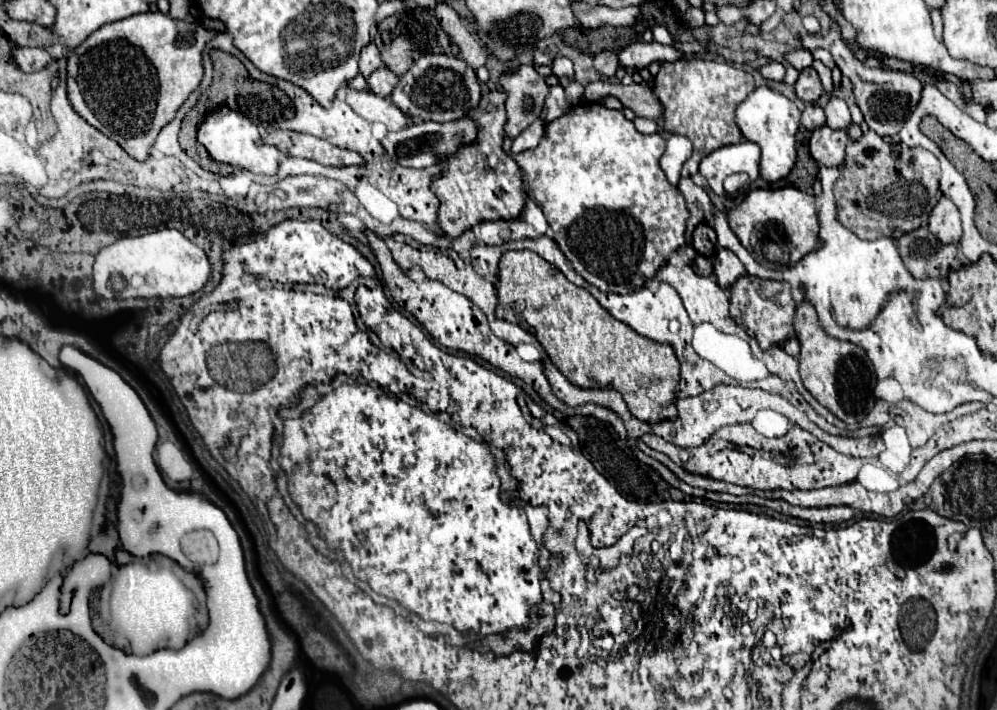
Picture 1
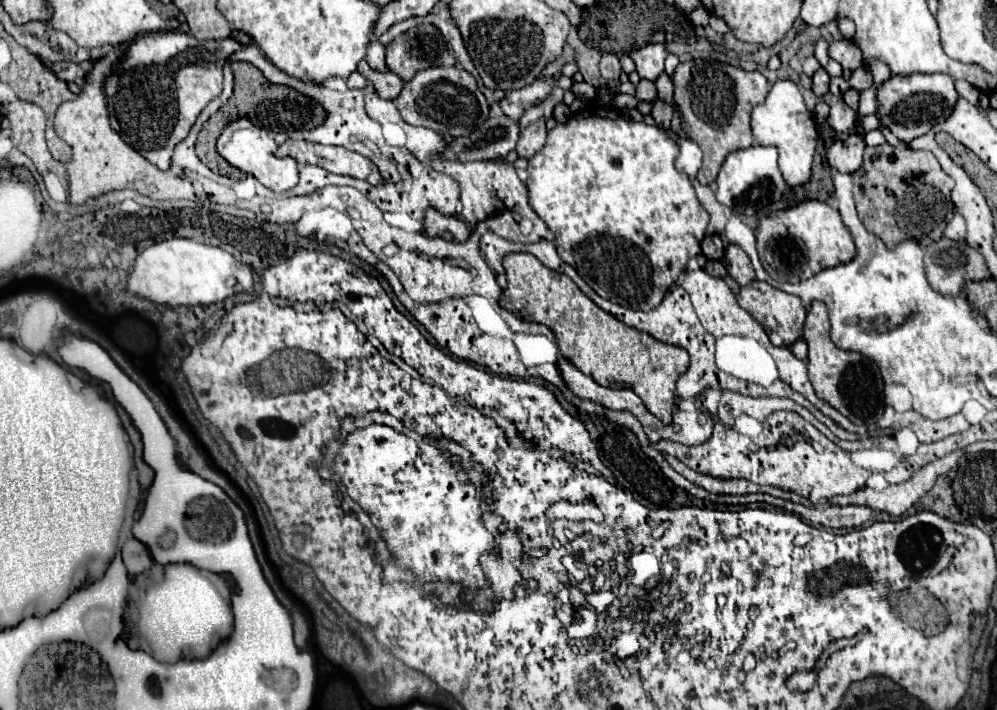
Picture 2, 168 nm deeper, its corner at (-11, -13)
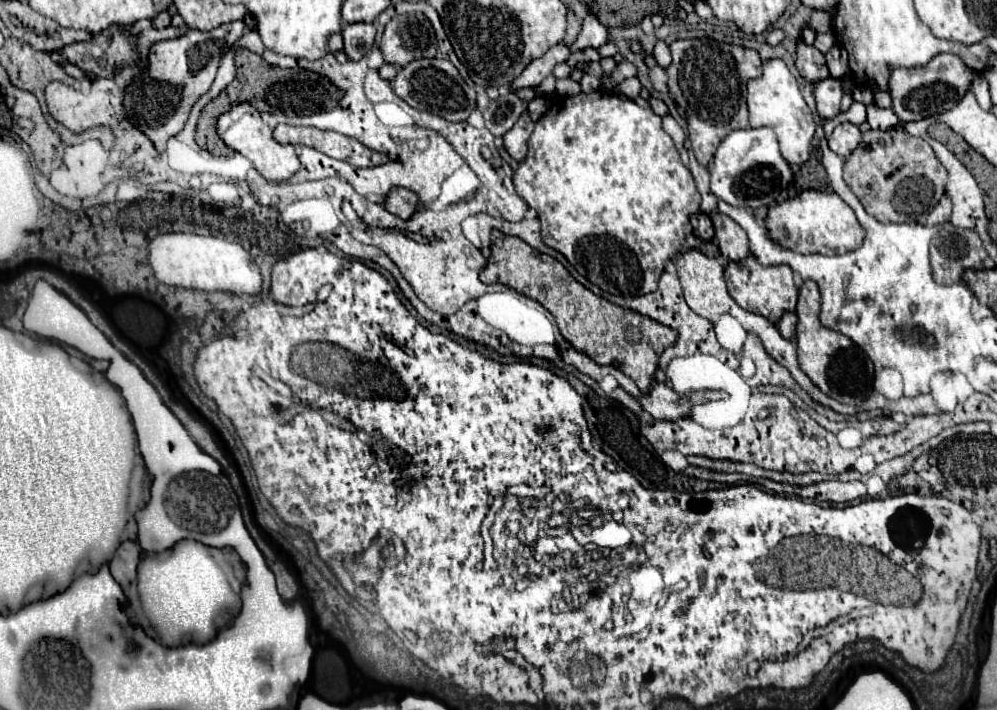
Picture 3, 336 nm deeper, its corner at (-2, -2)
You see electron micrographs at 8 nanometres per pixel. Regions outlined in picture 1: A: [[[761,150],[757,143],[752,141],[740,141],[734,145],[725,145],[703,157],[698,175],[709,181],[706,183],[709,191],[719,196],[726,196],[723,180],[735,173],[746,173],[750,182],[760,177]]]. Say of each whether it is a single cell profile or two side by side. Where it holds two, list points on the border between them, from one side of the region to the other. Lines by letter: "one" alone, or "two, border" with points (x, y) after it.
A: one

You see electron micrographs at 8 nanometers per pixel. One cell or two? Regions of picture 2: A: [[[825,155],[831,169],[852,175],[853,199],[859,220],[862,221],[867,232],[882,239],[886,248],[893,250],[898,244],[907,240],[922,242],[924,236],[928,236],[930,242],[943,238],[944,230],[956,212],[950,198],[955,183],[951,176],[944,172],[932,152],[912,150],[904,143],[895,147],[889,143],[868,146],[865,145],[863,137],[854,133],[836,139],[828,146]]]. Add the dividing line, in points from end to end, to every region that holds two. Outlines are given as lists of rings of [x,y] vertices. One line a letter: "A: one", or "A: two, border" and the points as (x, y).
A: two, border (865, 145), (860, 165), (850, 174)

